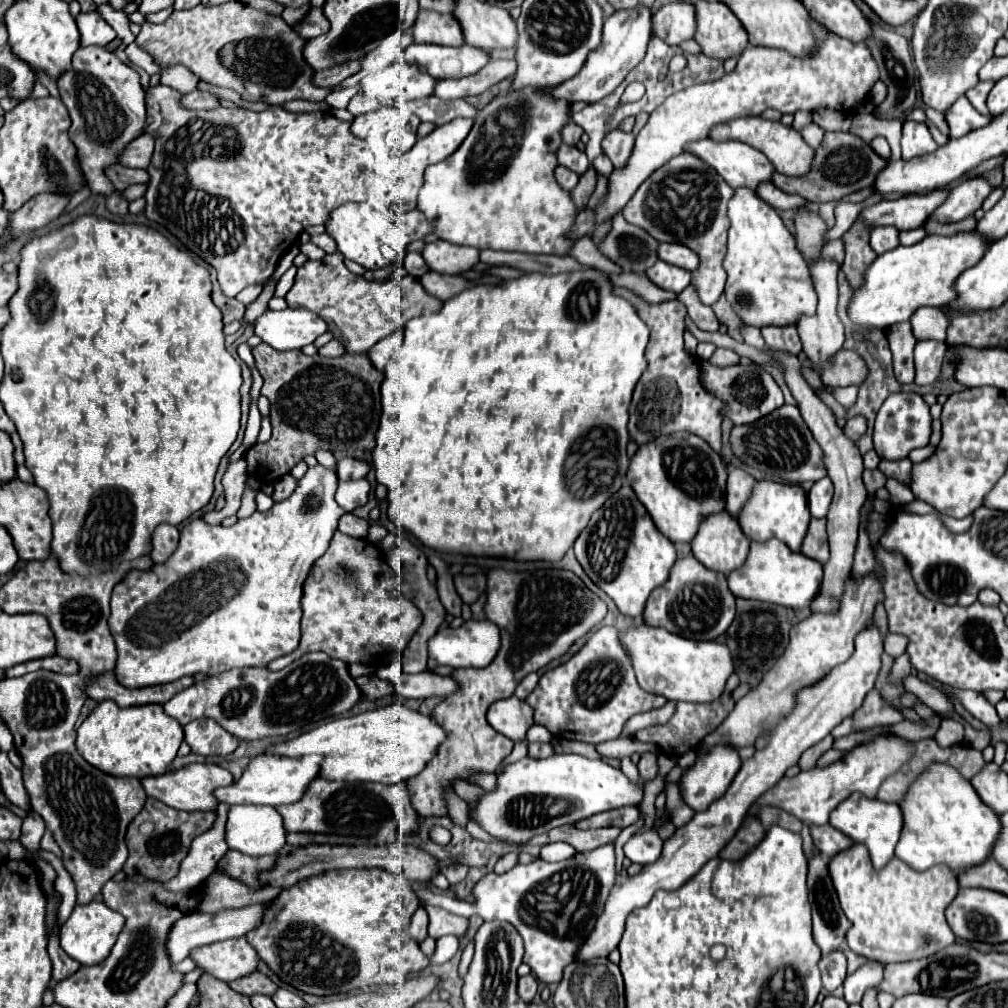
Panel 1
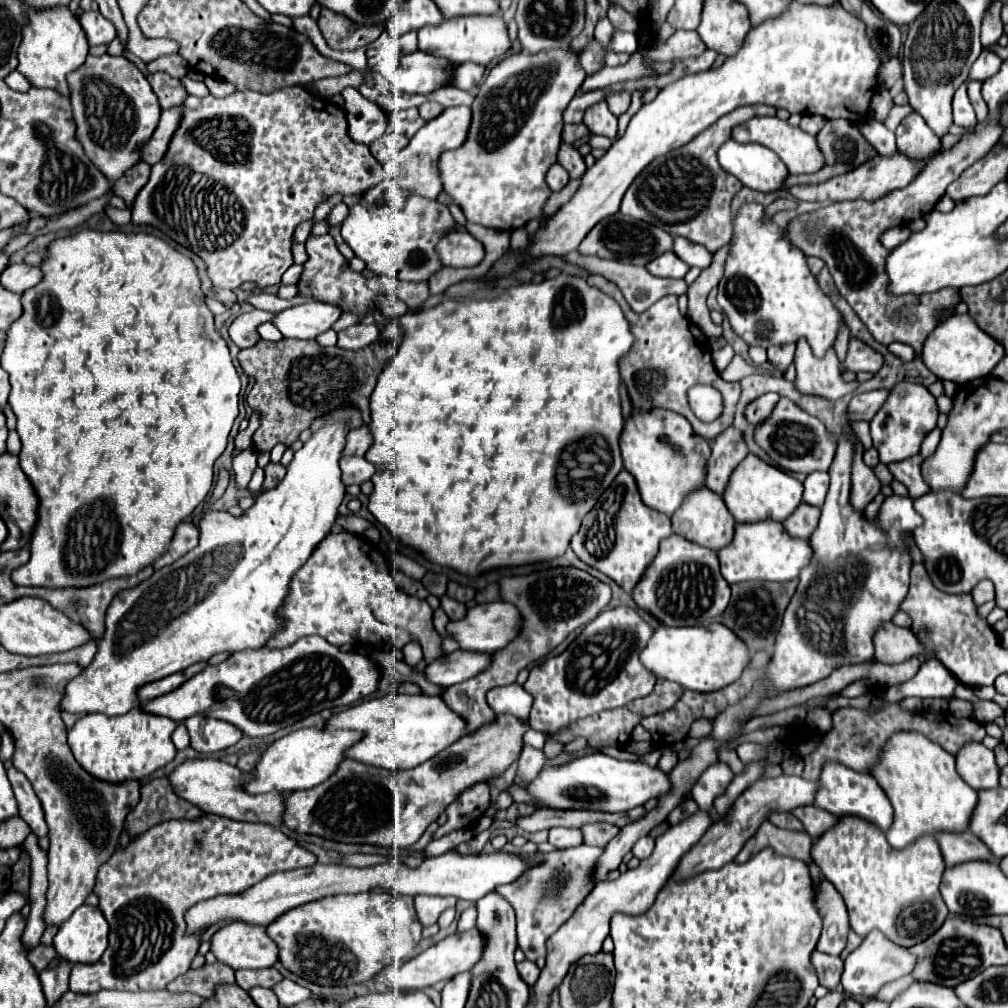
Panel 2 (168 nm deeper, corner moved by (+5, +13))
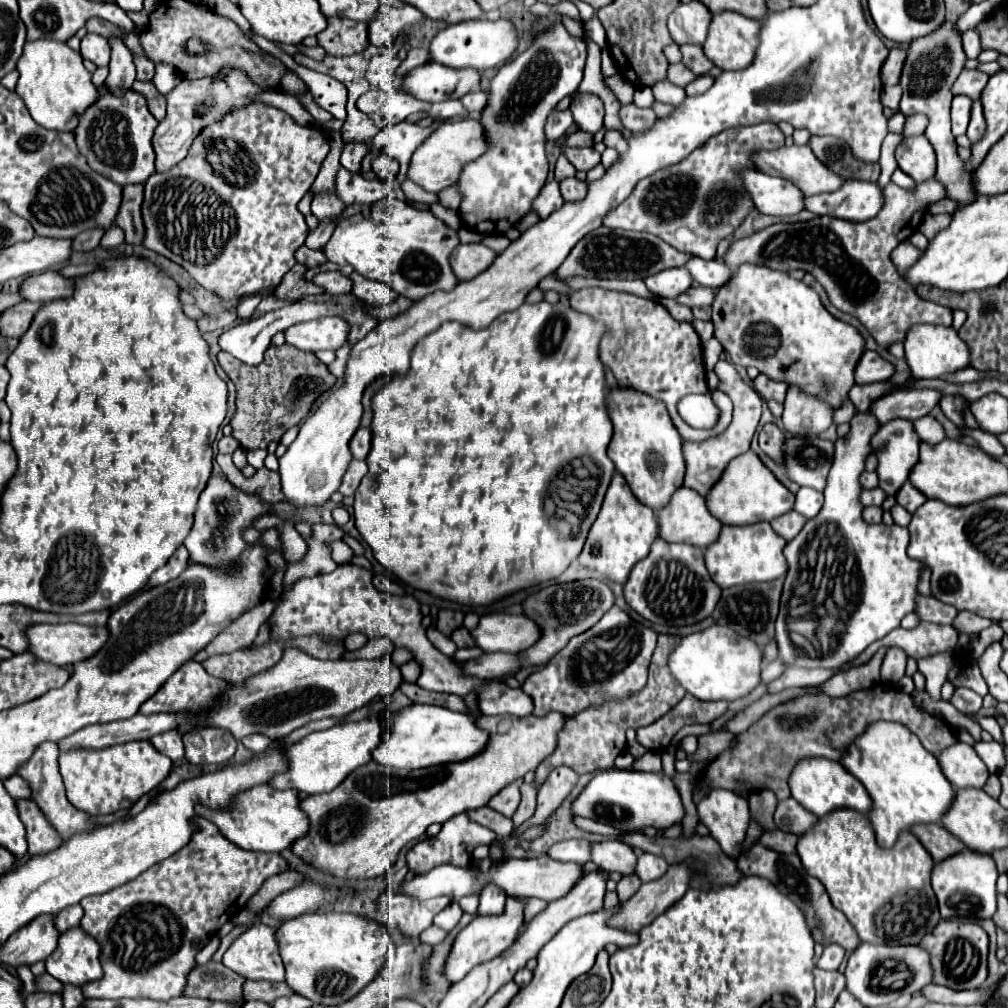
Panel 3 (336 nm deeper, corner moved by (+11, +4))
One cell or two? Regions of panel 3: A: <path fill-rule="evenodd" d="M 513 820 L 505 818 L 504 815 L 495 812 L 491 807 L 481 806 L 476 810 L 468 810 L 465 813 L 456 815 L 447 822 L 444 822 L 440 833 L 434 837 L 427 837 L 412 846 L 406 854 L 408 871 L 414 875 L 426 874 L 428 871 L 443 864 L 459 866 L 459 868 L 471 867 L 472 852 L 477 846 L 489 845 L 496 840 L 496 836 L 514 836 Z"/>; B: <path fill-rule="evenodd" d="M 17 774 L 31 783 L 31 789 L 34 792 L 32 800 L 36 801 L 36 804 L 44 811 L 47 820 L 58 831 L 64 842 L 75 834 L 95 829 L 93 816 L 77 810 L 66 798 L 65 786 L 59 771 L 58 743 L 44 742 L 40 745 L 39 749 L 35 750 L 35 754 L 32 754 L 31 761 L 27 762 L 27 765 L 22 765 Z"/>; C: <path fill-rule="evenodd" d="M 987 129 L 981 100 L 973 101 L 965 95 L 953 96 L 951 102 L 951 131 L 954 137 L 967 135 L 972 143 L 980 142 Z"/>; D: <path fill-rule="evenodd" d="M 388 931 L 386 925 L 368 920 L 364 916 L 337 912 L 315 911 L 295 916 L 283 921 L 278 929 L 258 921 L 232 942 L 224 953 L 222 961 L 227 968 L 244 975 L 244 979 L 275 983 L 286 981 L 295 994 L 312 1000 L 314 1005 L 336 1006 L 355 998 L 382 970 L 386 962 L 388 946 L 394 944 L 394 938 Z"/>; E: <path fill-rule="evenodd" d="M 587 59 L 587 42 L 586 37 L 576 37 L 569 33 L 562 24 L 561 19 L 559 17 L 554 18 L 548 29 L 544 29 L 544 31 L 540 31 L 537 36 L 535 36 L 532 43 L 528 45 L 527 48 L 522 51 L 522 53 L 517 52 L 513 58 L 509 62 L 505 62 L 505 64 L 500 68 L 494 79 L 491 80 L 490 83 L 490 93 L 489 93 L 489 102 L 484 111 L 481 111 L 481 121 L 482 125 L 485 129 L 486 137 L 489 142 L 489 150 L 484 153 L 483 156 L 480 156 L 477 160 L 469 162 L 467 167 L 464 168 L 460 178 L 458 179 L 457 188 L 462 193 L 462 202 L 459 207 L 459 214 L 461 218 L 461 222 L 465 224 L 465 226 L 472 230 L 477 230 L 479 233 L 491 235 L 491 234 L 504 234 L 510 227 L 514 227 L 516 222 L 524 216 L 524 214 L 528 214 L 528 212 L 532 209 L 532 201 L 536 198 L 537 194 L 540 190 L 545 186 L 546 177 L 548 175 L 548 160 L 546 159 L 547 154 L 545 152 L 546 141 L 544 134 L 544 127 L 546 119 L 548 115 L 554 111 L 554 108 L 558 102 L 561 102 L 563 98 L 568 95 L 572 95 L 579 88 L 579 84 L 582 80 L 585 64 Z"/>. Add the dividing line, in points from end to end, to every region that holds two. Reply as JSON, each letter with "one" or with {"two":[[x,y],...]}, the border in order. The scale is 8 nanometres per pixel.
{"A":{"two":[[466,813],[472,821],[484,825],[497,835]]},"B":"one","C":{"two":[[973,101],[970,117],[966,133]]},"D":{"two":[[277,929],[275,938],[285,971],[285,980]]},"E":"one"}

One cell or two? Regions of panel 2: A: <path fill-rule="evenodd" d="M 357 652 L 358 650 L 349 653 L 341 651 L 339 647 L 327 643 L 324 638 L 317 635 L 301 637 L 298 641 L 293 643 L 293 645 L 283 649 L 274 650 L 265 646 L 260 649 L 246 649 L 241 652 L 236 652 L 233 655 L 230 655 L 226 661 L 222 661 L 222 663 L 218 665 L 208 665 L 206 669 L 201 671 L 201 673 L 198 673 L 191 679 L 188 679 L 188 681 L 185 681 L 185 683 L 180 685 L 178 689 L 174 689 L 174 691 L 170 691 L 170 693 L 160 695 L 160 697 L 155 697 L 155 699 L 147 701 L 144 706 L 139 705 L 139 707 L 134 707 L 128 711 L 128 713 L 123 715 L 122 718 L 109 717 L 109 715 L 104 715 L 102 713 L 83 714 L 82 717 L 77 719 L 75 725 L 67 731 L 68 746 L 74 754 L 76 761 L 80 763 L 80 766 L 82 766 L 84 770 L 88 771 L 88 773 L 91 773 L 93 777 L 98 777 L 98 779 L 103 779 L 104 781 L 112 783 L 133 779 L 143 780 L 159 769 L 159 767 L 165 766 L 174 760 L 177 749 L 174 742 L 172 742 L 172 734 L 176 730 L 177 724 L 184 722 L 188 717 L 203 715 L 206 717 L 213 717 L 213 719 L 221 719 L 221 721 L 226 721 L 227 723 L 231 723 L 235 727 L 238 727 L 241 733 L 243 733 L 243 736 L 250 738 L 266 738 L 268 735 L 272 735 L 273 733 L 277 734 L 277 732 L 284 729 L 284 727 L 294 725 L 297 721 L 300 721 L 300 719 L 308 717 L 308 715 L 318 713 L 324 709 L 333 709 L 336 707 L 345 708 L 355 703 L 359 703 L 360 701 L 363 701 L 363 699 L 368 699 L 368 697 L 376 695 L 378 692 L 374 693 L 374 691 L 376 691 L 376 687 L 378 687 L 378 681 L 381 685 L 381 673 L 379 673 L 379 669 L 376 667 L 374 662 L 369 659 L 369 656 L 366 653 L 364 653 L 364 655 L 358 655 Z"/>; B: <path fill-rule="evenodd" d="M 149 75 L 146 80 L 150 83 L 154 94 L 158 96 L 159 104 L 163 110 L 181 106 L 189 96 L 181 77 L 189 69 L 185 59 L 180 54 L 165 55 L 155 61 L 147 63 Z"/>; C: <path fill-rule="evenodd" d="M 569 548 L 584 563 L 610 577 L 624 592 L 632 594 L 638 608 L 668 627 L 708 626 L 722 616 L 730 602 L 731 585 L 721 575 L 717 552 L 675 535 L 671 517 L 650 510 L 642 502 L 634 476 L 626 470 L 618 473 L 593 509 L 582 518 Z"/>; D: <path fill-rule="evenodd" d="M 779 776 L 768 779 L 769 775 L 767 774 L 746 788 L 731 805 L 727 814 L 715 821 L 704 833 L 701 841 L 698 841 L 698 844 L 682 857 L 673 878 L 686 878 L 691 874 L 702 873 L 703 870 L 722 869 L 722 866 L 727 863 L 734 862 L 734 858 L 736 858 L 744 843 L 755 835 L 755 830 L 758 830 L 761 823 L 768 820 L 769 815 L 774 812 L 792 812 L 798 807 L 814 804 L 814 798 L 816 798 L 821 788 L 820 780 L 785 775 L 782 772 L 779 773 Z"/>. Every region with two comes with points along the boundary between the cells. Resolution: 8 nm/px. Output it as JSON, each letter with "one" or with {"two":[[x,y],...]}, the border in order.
{"A":{"two":[[142,707],[148,712],[169,716],[176,724]]},"B":{"two":[[149,73],[163,71],[179,78]]},"C":{"two":[[673,534],[670,534],[658,545],[657,555],[641,579],[630,591],[631,593]]},"D":"one"}

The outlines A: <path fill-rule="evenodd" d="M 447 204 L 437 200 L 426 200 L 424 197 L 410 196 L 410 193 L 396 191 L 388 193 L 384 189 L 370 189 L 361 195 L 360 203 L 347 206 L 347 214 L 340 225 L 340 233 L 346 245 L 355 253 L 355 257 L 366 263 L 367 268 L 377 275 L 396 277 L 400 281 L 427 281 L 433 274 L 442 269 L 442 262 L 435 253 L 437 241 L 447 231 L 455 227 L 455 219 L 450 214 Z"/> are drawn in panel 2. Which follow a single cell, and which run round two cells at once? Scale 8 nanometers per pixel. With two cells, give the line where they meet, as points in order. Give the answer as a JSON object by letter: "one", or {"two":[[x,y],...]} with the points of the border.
{"A":"one"}

